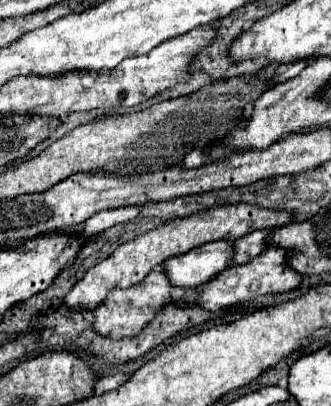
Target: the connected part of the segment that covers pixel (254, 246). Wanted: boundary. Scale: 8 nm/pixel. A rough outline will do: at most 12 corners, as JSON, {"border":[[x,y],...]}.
{"border":[[252,231],[236,239],[238,265],[266,251],[270,233]]}

